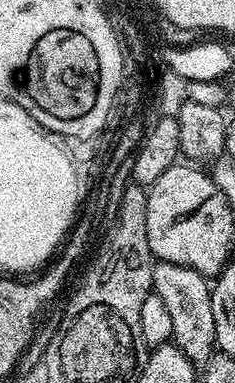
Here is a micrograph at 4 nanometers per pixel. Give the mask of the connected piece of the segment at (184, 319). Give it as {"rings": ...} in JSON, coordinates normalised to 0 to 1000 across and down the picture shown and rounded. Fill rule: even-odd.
{"rings":[[[664,681],[647,695],[647,762],[672,770],[672,781],[689,781],[740,841],[732,890],[817,940],[821,953],[868,956],[919,911],[911,791],[889,726],[757,687]]]}

